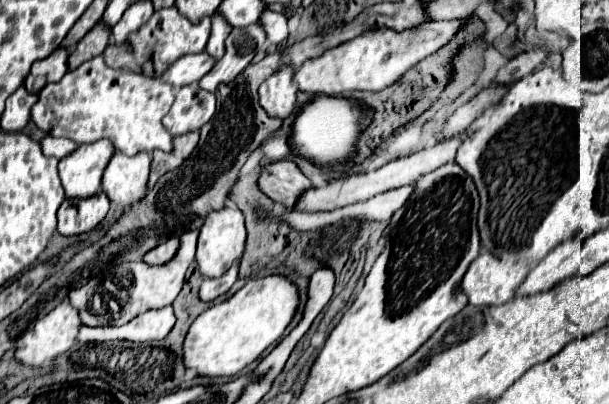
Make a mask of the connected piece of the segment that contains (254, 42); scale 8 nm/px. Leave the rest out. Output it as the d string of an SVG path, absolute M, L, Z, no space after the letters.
M260 23L248 27L234 27L226 39L226 53L214 65L210 75L206 75L198 85L206 91L216 91L220 83L230 83L244 71L244 67L254 59L260 45L264 45L266 33Z

